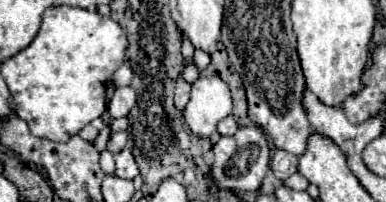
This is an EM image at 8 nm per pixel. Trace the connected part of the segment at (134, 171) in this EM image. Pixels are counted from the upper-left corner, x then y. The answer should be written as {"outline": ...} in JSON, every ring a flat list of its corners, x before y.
{"outline":[[124,148,122,152,116,154,116,176,126,178,126,180,132,180,138,176,138,166,128,148]]}

